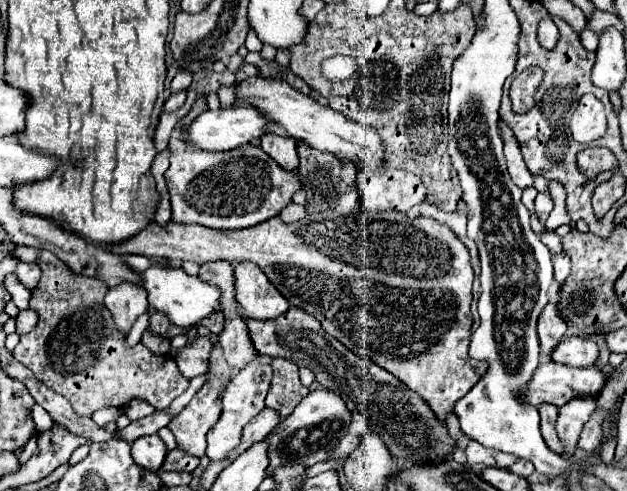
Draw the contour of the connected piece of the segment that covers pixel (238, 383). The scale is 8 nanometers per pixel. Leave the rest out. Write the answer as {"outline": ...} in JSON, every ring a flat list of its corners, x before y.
{"outline":[[259,357,255,363,243,367,239,375,227,385,223,395,223,413,215,427,207,433,207,457,211,461,227,461,231,451,241,443,243,427,265,407,265,395,271,383,271,365,267,359]]}

